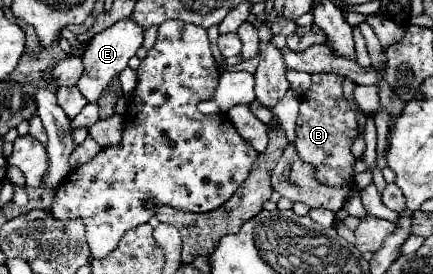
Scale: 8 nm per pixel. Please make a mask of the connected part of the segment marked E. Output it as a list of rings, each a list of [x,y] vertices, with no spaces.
[[[126,18],[126,20],[120,20],[116,22],[114,26],[106,28],[104,32],[96,34],[84,48],[84,54],[82,54],[82,64],[84,64],[84,74],[80,78],[80,82],[76,84],[80,94],[88,100],[88,102],[96,102],[114,82],[114,78],[128,66],[128,60],[136,54],[136,50],[142,46],[142,40],[144,40],[144,32],[142,28]]]

